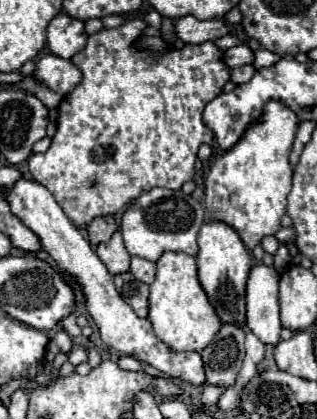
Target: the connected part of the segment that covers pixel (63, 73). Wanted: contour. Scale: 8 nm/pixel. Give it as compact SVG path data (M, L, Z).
M54 54L42 56L36 62L34 76L42 84L46 84L50 90L54 90L62 96L70 94L70 90L74 90L74 86L78 86L78 82L82 82L82 72L72 64L72 60L58 58Z

